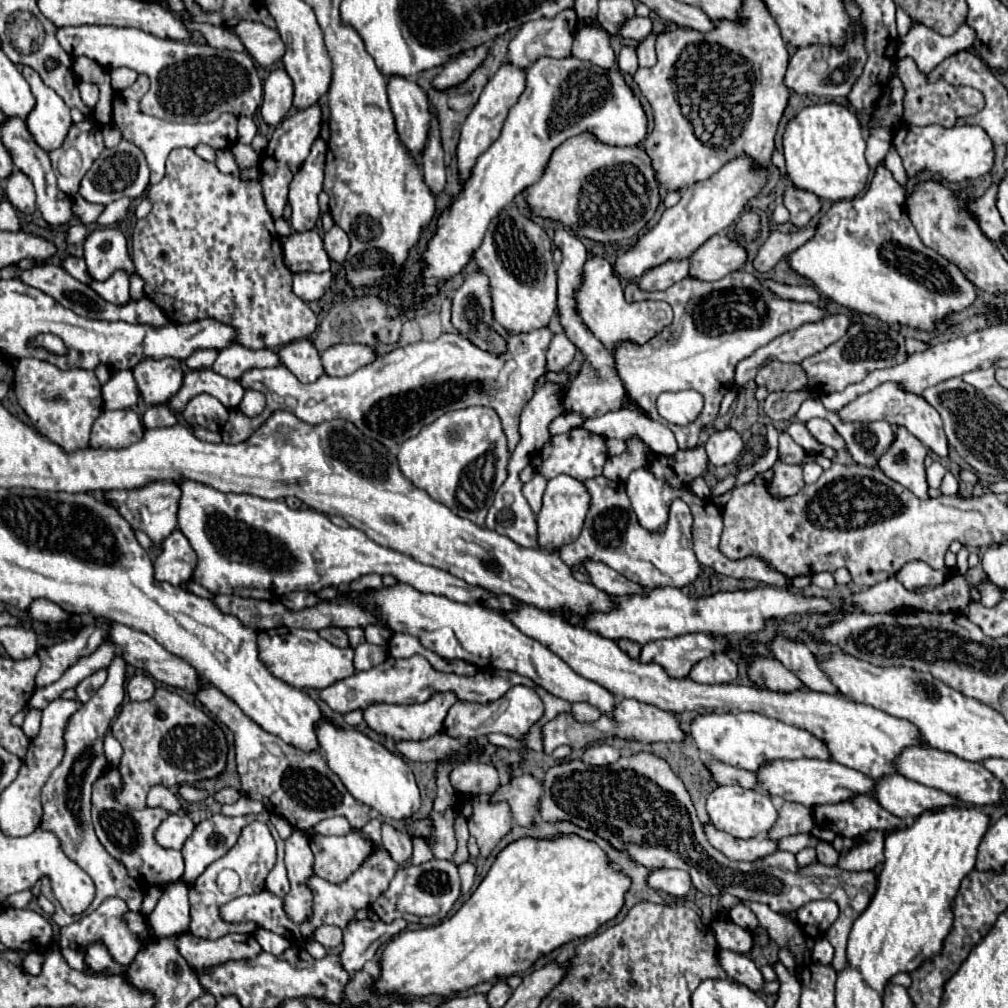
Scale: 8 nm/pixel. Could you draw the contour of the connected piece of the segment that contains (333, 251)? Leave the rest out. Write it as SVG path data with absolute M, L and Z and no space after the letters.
M334 224L334 226L326 232L326 236L324 236L324 248L326 248L330 260L342 264L344 258L346 258L346 254L348 254L348 250L350 250L348 234L346 234L340 226Z

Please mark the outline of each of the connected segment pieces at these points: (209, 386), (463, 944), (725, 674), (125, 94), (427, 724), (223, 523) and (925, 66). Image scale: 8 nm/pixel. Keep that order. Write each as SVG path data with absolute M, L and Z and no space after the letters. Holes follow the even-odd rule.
M192 370L184 376L180 392L170 400L170 408L182 412L188 400L198 394L210 394L218 398L226 408L236 408L244 396L244 388L238 380L220 376L214 370Z
M560 836L556 840L516 840L496 856L476 892L450 920L412 932L404 930L388 942L382 952L382 970L374 980L372 994L392 994L400 998L434 994L444 998L464 992L480 982L520 974L528 970L542 954L548 954L574 938L588 936L604 922L612 920L624 904L624 892L628 886L630 878L612 870L604 850L594 842L582 840L578 836Z
M712 654L692 668L690 678L702 684L728 684L736 678L736 664L728 654Z
M140 74L132 86L116 92L112 118L114 118L114 126L122 132L122 136L126 140L132 140L146 154L150 166L150 184L158 184L164 178L164 162L174 148L182 148L182 146L196 148L198 144L208 144L216 150L228 150L236 142L238 118L234 114L222 114L212 124L178 124L178 122L166 122L150 114L144 114L140 110L140 100L148 92L148 88L150 88L150 78L146 78L146 74Z
M446 692L446 694L436 694L424 704L412 704L412 706L398 706L398 704L372 704L364 710L364 722L378 734L392 738L396 742L402 740L428 740L436 734L442 734L442 722L446 720L446 714L450 706L456 702L456 696Z
M180 482L182 500L178 528L196 552L198 564L192 580L214 594L236 594L256 600L278 600L288 592L318 592L322 588L348 586L364 574L394 576L424 594L446 596L454 602L482 604L490 610L514 610L520 602L510 594L494 594L470 586L446 570L422 564L398 550L370 540L362 530L334 526L326 514L290 510L284 500L264 500L248 494L222 494L198 482ZM486 598L486 602L482 602Z
M918 24L904 38L900 38L896 56L898 58L910 56L918 64L918 68L928 74L948 56L962 50L970 50L974 46L974 38L976 38L974 28L970 28L968 24L962 24L954 36L940 36L928 26Z

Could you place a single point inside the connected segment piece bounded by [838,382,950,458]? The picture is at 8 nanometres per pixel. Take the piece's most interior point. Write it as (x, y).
(887, 402)

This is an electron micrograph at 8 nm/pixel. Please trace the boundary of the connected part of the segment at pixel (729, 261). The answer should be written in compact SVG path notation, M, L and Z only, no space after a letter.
M716 234L690 256L690 276L696 280L720 280L740 270L748 260L748 250L736 240Z

